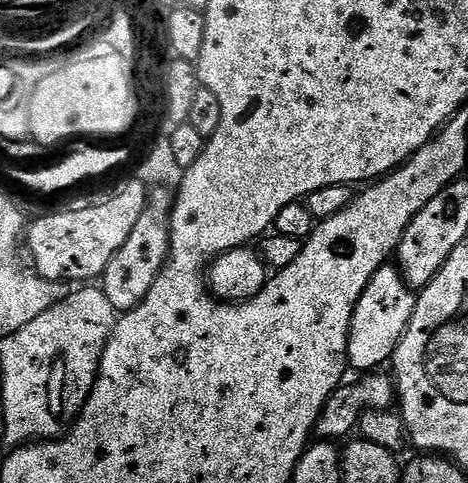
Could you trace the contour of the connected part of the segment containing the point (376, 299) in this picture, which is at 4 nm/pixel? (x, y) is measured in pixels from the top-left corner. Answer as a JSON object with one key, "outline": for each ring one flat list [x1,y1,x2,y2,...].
{"outline":[[386,264,366,284,366,292,354,308,354,316,348,333,348,365,353,371,376,372,396,353,396,345,402,340,410,324,410,316,416,307,417,295,405,284,395,265]]}

